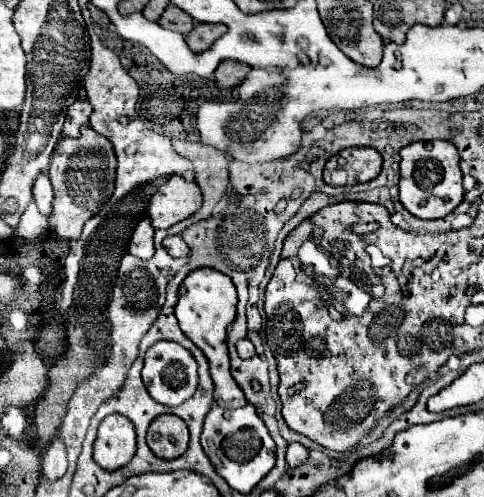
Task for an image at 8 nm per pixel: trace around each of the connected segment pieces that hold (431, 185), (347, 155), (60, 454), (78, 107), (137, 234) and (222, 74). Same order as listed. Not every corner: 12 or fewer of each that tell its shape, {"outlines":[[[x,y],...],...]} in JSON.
{"outlines":[[[445,140],[399,152],[399,202],[437,220],[463,200],[459,152]],[[347,148],[341,170],[349,186],[369,182],[383,158],[373,148]],[[53,438],[43,458],[43,476],[57,480],[67,470],[65,444]],[[75,100],[67,108],[63,136],[77,136],[89,122],[91,106],[87,100]],[[149,218],[141,220],[129,254],[149,260],[155,254]],[[223,60],[213,78],[217,88],[235,88],[251,68]]]}

